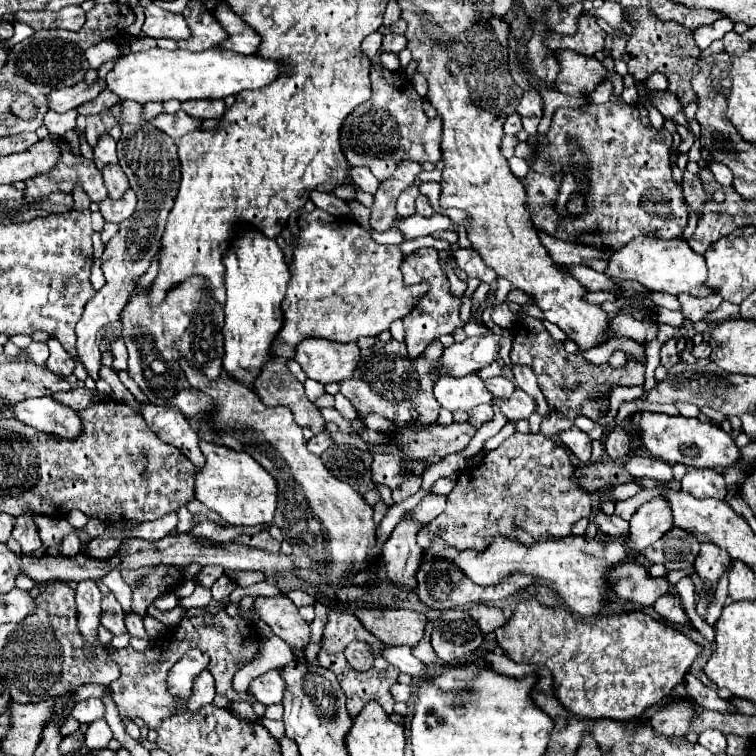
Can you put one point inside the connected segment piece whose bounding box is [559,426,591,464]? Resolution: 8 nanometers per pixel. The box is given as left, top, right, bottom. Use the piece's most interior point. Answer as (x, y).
(578, 442)

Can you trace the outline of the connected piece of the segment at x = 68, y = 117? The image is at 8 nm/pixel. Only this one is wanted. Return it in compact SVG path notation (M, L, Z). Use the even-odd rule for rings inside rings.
M49 110L49 112L45 114L45 126L47 126L49 134L61 138L61 136L65 136L65 132L69 132L69 130L75 128L77 116L79 116L77 110L69 110L69 112L65 112L65 114L59 114L59 112Z

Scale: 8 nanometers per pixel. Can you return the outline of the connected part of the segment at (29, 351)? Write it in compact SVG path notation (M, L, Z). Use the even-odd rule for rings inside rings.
M31 342L29 348L23 350L27 354L29 360L33 360L35 364L45 364L47 356L49 356L49 350L47 350L47 344L45 342Z

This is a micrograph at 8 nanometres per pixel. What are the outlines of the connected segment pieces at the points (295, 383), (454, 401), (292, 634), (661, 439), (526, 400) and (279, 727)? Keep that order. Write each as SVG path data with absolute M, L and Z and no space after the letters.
M287 360L267 362L255 382L255 392L267 406L287 406L301 428L309 428L313 434L325 430L325 418L307 400L303 384L289 372Z
M443 374L435 382L435 398L437 402L455 412L455 410L473 410L479 404L489 404L491 402L491 392L485 388L483 380L477 374L467 374L461 378Z
M285 594L275 598L257 598L255 612L271 626L273 634L277 634L289 646L303 650L311 642L309 624L299 616L297 606Z
M637 412L633 416L633 424L641 434L643 448L647 448L651 456L665 460L671 466L681 462L691 468L731 468L741 458L741 452L735 446L733 438L713 422L655 412Z
M515 388L513 398L509 398L507 402L499 402L499 400L493 400L493 402L501 408L501 412L509 420L527 420L537 410L537 402L521 388Z
M259 718L259 722L263 722L263 726L265 726L273 736L275 736L275 740L277 740L277 742L285 736L285 726L283 726L283 722L269 720L269 718Z

